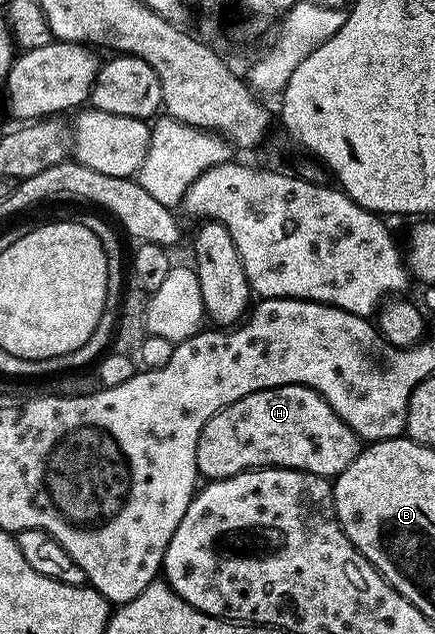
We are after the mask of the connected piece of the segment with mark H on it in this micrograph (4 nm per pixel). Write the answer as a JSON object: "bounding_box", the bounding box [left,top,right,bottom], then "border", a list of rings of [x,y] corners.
{"bounding_box":[196,384,360,480],"border":[[[299,384],[265,388],[220,410],[204,426],[196,446],[199,477],[223,480],[249,468],[291,468],[336,478],[358,457],[360,441],[316,390]]]}

